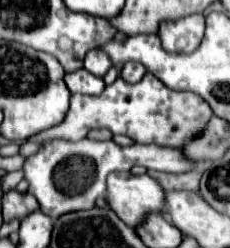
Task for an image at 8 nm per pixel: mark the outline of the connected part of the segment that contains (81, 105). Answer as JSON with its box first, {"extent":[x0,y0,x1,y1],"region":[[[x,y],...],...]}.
{"extent":[31,73,213,147],"region":[[[147,73],[139,83],[125,83],[123,79],[117,79],[113,85],[107,85],[105,91],[101,95],[73,95],[71,97],[71,109],[65,117],[63,123],[47,129],[47,131],[41,131],[37,137],[33,137],[31,141],[35,139],[55,139],[55,137],[63,137],[63,139],[81,139],[85,137],[91,129],[97,129],[97,127],[105,127],[109,129],[113,135],[127,135],[131,139],[135,139],[135,143],[155,143],[155,145],[161,145],[161,147],[181,147],[185,145],[189,139],[193,139],[193,135],[197,135],[205,123],[209,121],[209,115],[213,115],[209,103],[195,95],[195,93],[181,93],[181,91],[173,91],[169,87],[165,87],[157,77]]]}

